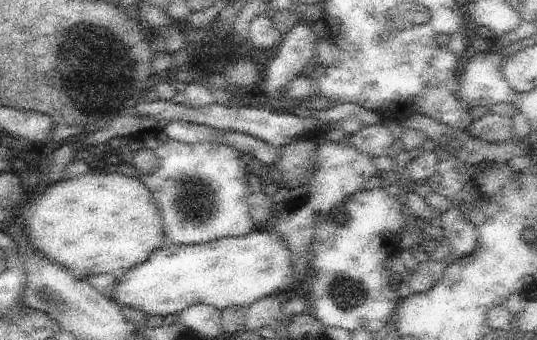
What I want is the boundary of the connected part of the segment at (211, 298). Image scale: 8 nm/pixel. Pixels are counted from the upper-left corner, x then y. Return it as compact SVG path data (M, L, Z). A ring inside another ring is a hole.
M252 231L250 235L223 237L210 243L201 244L170 244L164 241L144 263L126 271L118 280L112 299L124 307L132 307L146 313L147 316L159 315L166 317L182 313L190 306L208 304L220 310L229 307L249 307L252 303L278 293L286 291L296 283L294 259L286 245L286 241L276 231Z

